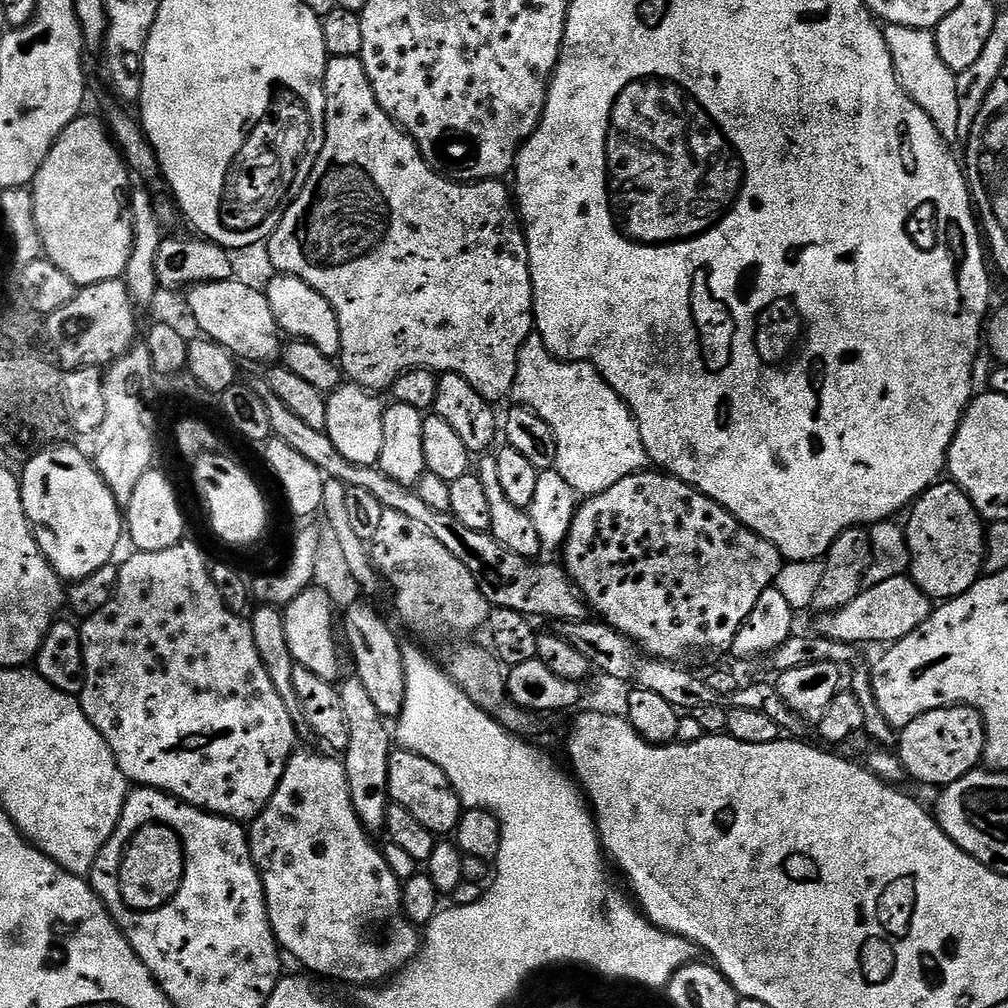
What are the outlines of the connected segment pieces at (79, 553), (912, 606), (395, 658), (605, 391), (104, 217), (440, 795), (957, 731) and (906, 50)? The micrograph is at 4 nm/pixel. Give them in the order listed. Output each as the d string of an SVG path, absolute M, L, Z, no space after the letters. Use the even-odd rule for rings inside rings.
M65 442L59 446L53 446L47 448L46 451L38 453L37 456L32 457L31 460L27 461L23 465L24 476L19 477L20 482L20 493L22 494L22 506L26 510L26 518L32 523L32 533L34 538L38 542L38 546L42 550L44 557L50 562L50 566L56 571L60 579L65 582L71 582L73 580L81 580L86 578L90 574L94 574L94 570L102 570L102 566L113 563L114 557L112 556L116 552L116 547L120 544L120 536L125 535L126 532L126 520L122 515L122 506L114 498L114 494L110 492L110 486L106 484L102 478L102 474L96 469L95 463L91 459L88 460L79 452L76 448L71 448L71 443Z
M907 575L886 578L886 582L878 582L865 587L845 608L839 608L836 612L830 612L819 617L815 631L821 636L863 646L863 644L880 644L879 646L891 646L897 640L906 638L934 610L934 600L919 588Z
M356 601L345 607L344 630L350 644L356 668L354 674L369 692L374 706L385 719L399 717L405 704L405 666L401 641L390 630L385 620L363 601Z
M538 334L528 336L520 348L511 399L519 407L529 408L534 414L538 414L538 418L542 418L542 422L550 426L558 442L555 469L573 487L577 497L587 498L602 494L602 490L610 490L614 482L622 482L622 478L635 472L643 472L649 467L646 446L642 446L642 434L621 396L606 383L602 374L598 374L594 365L558 360L550 355L544 339Z
M81 114L74 122L70 122L70 126L62 130L50 154L36 171L30 191L36 225L44 244L43 255L54 262L54 266L58 266L62 274L70 274L77 286L119 280L123 277L132 249L132 206L128 178L130 179L130 171L121 149L110 135L105 121L96 114Z
M393 751L388 771L388 795L391 803L402 806L426 826L437 838L448 838L453 835L460 821L462 805L450 778L430 758L422 758L422 754Z
M963 706L930 710L898 732L898 755L905 773L924 784L958 782L983 761L985 751L984 719L979 712Z
M889 24L884 28L884 37L904 93L927 114L930 122L934 122L943 140L959 141L957 73L948 69L946 62L942 62L935 35L923 28L903 28Z

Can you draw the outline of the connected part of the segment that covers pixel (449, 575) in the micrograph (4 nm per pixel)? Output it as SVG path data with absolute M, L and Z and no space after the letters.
M384 510L379 529L370 542L372 563L388 579L396 595L402 621L424 634L468 634L487 625L489 602L478 590L474 574L419 523L399 510Z

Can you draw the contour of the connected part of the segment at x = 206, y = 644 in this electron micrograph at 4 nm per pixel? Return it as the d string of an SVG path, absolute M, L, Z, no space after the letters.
M185 538L166 550L133 551L131 555L128 561L120 564L118 586L110 602L106 602L98 614L87 617L79 625L84 655L84 689L78 697L82 710L106 738L122 774L133 785L157 788L159 792L166 792L185 804L225 816L228 820L251 822L270 802L274 790L278 790L278 782L288 760L297 751L297 721L290 710L286 710L286 702L278 698L278 690L274 690L274 682L270 682L270 674L266 674L266 666L262 666L258 646L254 646L251 623L244 616L235 616L226 602L222 602L222 594L218 594L218 586L214 586L210 560L204 557L203 550L191 538Z

